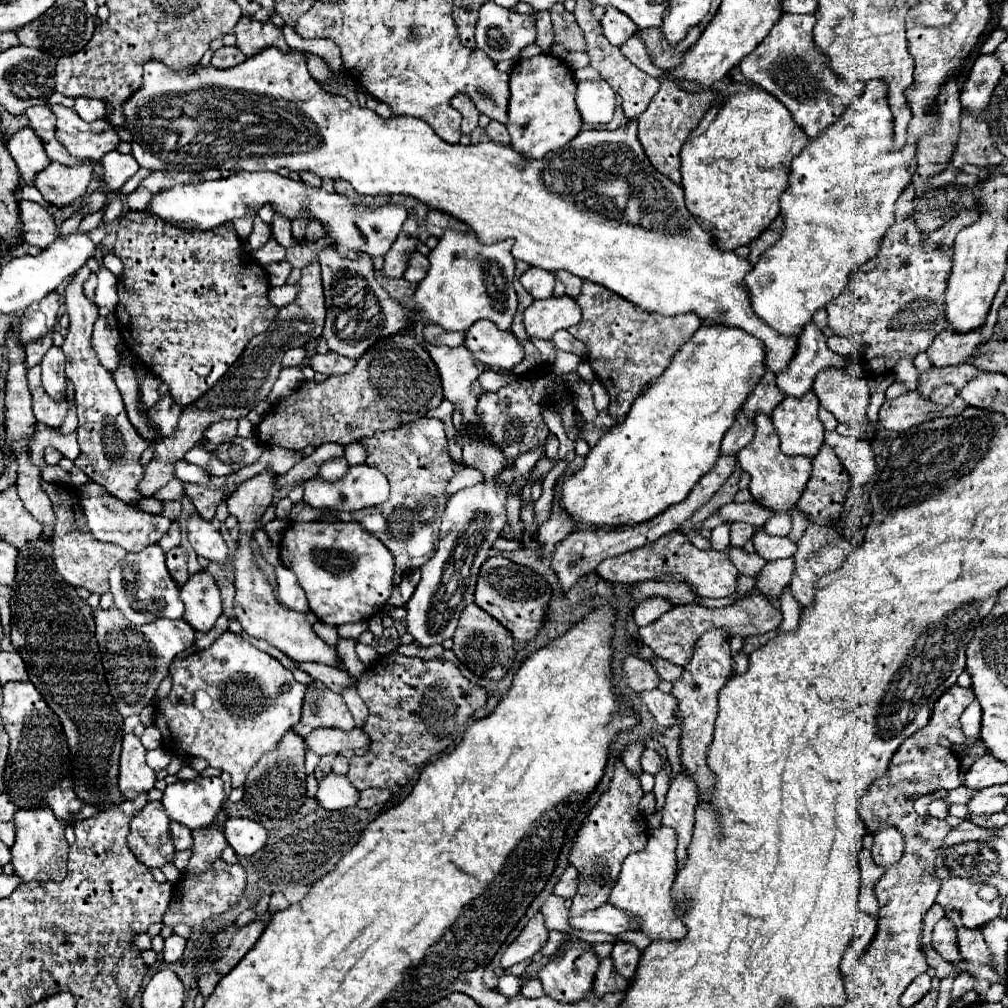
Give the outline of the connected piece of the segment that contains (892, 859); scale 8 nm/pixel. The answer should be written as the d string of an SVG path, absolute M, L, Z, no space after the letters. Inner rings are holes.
M882 823L882 827L872 837L874 837L874 847L872 847L874 861L884 869L894 867L898 863L898 857L902 857L902 849L904 849L902 833Z

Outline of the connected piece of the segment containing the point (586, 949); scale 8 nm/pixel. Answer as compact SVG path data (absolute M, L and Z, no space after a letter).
M567 933L566 943L560 945L560 953L550 959L542 971L538 973L546 995L558 999L558 1001L578 1001L582 999L590 989L592 989L592 981L596 975L596 969L600 965L600 959L594 953L594 945L592 943L582 941L573 933Z

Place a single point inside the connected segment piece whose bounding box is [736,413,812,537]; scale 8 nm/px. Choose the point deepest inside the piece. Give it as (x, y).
(778, 480)

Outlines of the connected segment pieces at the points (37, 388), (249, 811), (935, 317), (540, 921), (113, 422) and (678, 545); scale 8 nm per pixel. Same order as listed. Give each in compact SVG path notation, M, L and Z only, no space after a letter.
M40 365L30 367L28 369L28 387L34 399L34 415L38 419L38 423L48 425L48 427L60 427L66 415L66 401L56 403L54 399L46 397L46 391L40 385Z
M288 731L282 741L270 753L258 759L258 765L248 773L244 783L244 797L238 803L228 803L226 807L232 817L248 817L270 825L270 821L290 821L294 813L306 803L306 773L304 773L304 739L294 731Z
M962 209L926 239L921 239L914 217L904 222L912 228L893 225L884 236L880 253L858 267L844 293L826 305L828 327L836 335L862 337L860 353L872 375L892 373L900 359L914 359L946 327L944 291L952 269L954 237L960 229L972 225L978 215L976 209Z
M536 913L528 923L526 927L522 929L520 937L508 945L508 949L504 951L502 955L502 969L508 969L512 967L514 963L520 963L520 961L526 961L530 959L534 953L538 953L546 941L548 941L548 929L546 929L546 923L544 923L544 917L542 913Z
M82 267L76 273L76 279L68 285L64 301L70 315L70 327L68 335L64 339L62 351L66 355L66 377L74 383L76 391L76 407L78 407L78 443L80 443L80 457L74 461L76 467L80 467L88 479L104 485L104 489L116 497L122 499L126 505L134 505L144 495L138 489L138 483L144 477L144 467L140 465L140 455L148 447L148 443L136 433L132 423L128 421L122 397L114 385L112 375L100 365L96 351L92 349L90 337L92 337L92 325L98 317L98 307L90 303L84 293L82 285L90 277L90 269Z
M682 531L666 533L658 541L644 545L642 549L632 549L616 557L608 557L598 565L598 575L610 583L634 583L634 581L654 581L672 577L674 581L686 581L694 585L694 591L702 597L728 597L736 591L738 569L730 561L726 551L702 551L694 547Z

